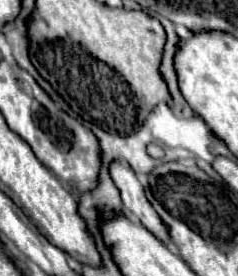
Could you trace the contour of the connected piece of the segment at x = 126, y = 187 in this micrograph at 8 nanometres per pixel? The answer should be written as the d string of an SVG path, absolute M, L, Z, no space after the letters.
M112 163L110 165L110 175L116 183L116 187L122 193L122 203L124 209L128 211L128 215L142 223L150 233L154 233L154 237L158 237L162 243L170 245L170 233L166 229L166 225L162 225L162 219L158 217L158 213L154 211L154 207L150 205L150 201L146 199L144 187L138 181L138 177L134 175L134 171L122 163Z

